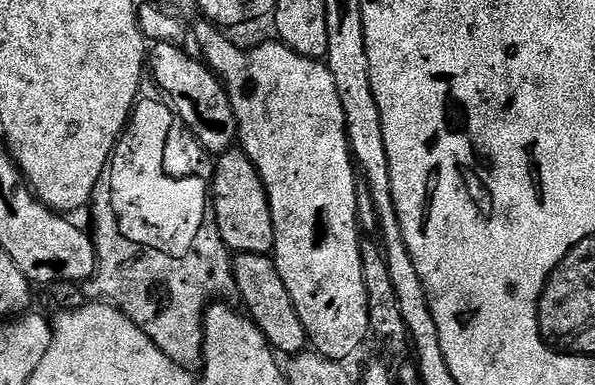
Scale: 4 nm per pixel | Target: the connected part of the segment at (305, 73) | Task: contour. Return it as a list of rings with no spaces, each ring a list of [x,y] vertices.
[[[201,20],[197,26],[197,42],[201,45],[201,50],[207,66],[217,76],[223,79],[225,88],[228,91],[231,108],[234,110],[237,121],[237,133],[239,135],[240,149],[255,164],[259,172],[261,182],[265,190],[269,193],[269,207],[271,208],[271,220],[275,228],[275,240],[273,241],[272,257],[277,264],[279,276],[283,276],[283,284],[287,284],[287,292],[299,312],[299,320],[303,320],[303,328],[311,343],[312,349],[325,358],[330,358],[339,363],[344,363],[345,358],[349,358],[365,342],[365,337],[370,337],[369,309],[367,308],[367,292],[363,282],[363,264],[360,260],[361,243],[363,235],[357,227],[357,186],[359,190],[359,174],[355,169],[353,153],[349,151],[349,137],[345,131],[345,117],[343,116],[343,104],[339,104],[339,92],[335,92],[335,80],[331,80],[331,72],[324,61],[316,58],[307,58],[286,46],[280,40],[273,42],[261,42],[258,46],[253,46],[250,50],[240,50],[237,46],[232,46],[221,34],[214,23],[208,20]]]

